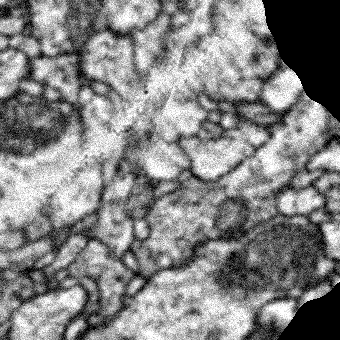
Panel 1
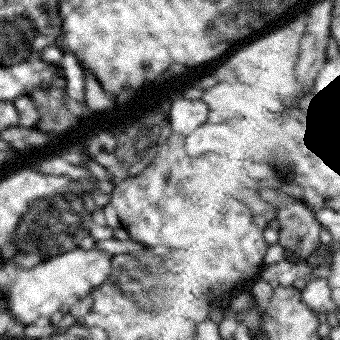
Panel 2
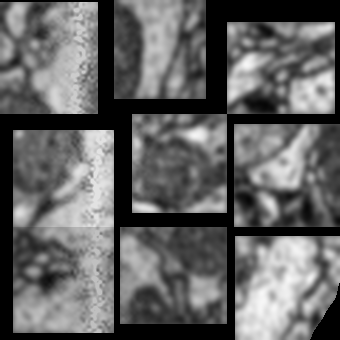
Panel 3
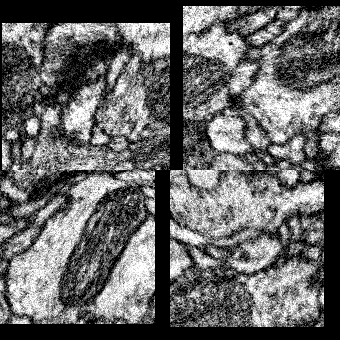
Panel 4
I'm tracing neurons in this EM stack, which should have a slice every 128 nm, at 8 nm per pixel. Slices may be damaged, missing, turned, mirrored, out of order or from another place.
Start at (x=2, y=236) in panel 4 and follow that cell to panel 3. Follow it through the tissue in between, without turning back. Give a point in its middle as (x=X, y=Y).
(x=199, y=36)

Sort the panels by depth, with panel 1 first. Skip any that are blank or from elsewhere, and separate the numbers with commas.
1, 2, 3, 4

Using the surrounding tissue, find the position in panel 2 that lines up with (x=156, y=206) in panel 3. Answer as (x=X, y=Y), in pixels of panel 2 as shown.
(x=180, y=107)

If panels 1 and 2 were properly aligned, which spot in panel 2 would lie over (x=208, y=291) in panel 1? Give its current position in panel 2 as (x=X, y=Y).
(x=147, y=47)

